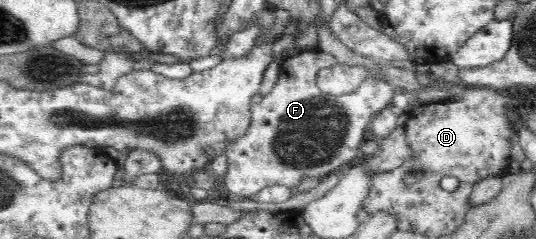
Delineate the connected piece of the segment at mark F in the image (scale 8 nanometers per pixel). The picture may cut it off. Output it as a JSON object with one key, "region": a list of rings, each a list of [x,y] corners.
{"region":[[[313,48],[309,51],[304,51],[298,55],[295,55],[292,58],[286,59],[280,65],[278,80],[273,86],[272,90],[265,95],[262,95],[262,100],[258,102],[251,110],[252,120],[249,124],[249,127],[246,129],[246,132],[235,141],[227,144],[227,149],[225,150],[226,155],[228,155],[228,170],[224,176],[224,188],[225,194],[229,197],[239,198],[249,198],[252,194],[256,192],[260,192],[263,188],[272,186],[272,185],[284,185],[290,188],[294,186],[298,186],[304,180],[309,179],[310,177],[314,179],[322,180],[324,177],[328,176],[332,170],[345,169],[347,167],[347,163],[350,160],[354,160],[357,156],[360,156],[359,148],[363,145],[367,133],[367,130],[371,126],[372,120],[387,107],[393,105],[392,98],[394,98],[394,94],[396,92],[392,89],[392,85],[387,83],[386,81],[382,81],[380,79],[374,79],[374,77],[365,78],[360,86],[354,91],[350,92],[350,94],[342,94],[340,96],[331,96],[325,95],[323,92],[317,88],[315,84],[315,76],[319,70],[323,68],[328,68],[332,65],[333,59],[330,54],[323,52],[319,48]]]}

